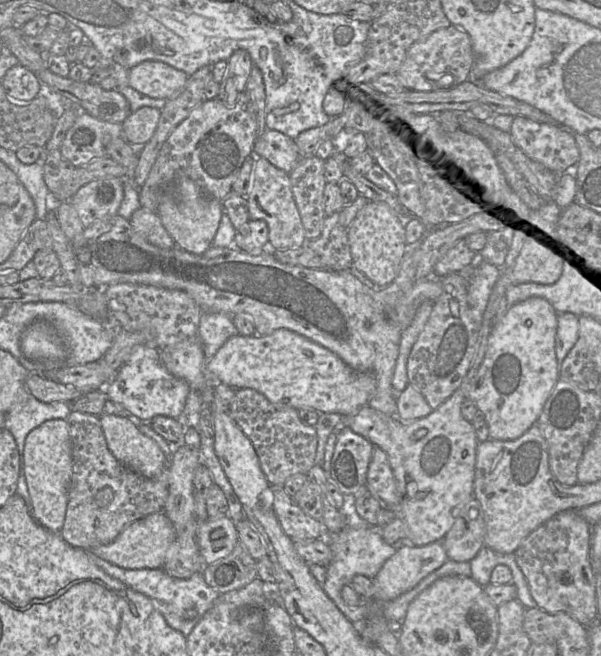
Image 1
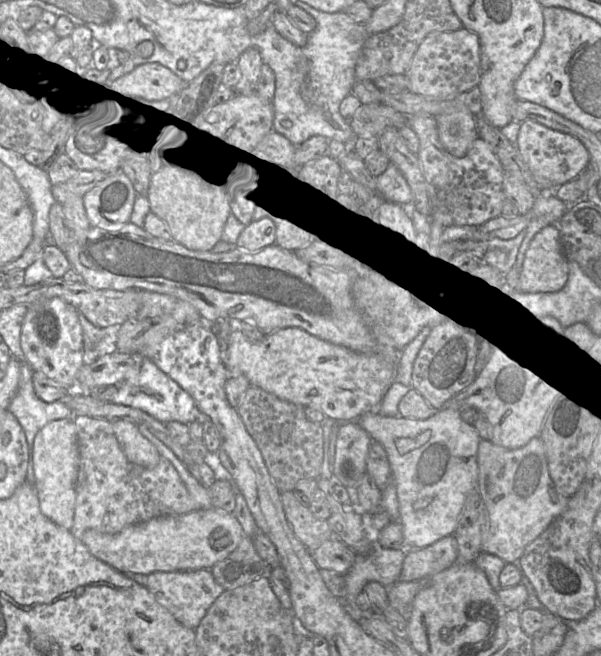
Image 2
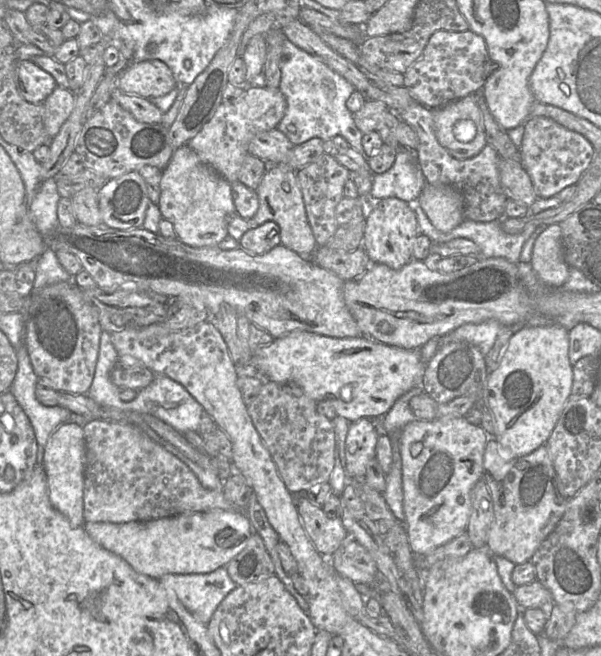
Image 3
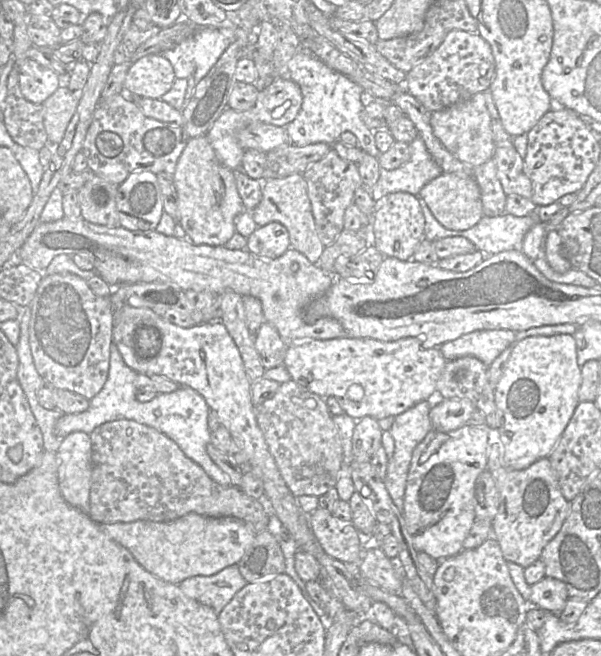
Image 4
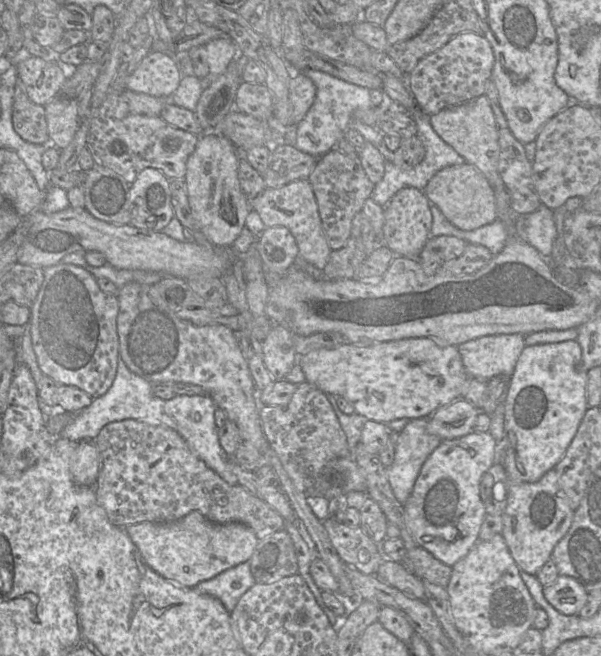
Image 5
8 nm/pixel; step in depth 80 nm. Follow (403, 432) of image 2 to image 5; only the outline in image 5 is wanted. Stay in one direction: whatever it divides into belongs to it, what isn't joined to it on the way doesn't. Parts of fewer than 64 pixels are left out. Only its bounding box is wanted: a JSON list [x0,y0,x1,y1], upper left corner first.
[403,430,496,567]

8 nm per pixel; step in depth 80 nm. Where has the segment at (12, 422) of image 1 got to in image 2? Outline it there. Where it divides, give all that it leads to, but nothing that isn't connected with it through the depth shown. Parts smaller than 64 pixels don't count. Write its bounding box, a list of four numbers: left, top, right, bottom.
[8,362,73,451]

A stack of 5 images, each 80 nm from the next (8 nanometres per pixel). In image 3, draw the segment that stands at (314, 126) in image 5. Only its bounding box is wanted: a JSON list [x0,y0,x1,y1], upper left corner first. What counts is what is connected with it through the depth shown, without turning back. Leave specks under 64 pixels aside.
[277,39,364,154]

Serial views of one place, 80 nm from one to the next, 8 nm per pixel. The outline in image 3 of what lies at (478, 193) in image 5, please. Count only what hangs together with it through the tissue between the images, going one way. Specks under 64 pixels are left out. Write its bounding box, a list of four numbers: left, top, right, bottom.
[419,184,464,232]

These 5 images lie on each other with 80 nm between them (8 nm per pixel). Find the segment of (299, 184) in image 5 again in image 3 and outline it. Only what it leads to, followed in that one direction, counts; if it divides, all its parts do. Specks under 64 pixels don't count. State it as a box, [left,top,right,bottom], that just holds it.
[249,165,317,260]

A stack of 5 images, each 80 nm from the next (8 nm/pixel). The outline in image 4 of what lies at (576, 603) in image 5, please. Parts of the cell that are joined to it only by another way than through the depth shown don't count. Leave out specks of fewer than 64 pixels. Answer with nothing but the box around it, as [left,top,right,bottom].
[530,577,568,614]

